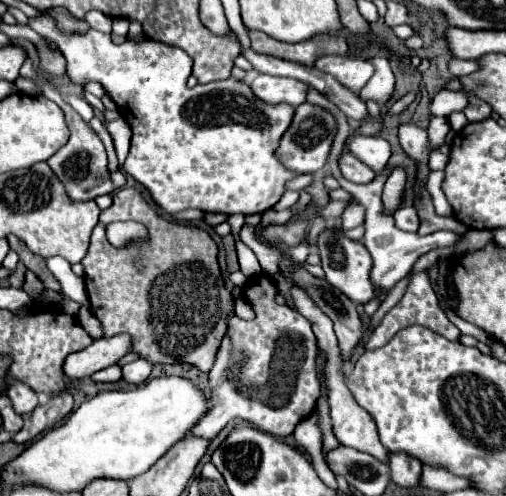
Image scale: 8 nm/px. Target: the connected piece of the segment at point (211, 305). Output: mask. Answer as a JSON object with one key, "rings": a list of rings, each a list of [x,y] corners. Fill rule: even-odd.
{"rings":[[[135,187],[119,189],[113,197],[113,205],[101,211],[101,221],[93,229],[91,245],[81,265],[85,269],[85,287],[89,293],[91,311],[99,317],[105,329],[105,337],[113,337],[115,333],[129,333],[133,337],[133,351],[139,353],[149,363],[191,363],[203,373],[207,373],[215,355],[221,347],[223,337],[227,335],[229,321],[229,303],[233,311],[233,295],[225,287],[225,279],[219,269],[219,247],[211,239],[211,235],[201,227],[195,227],[185,221],[169,221],[161,217],[137,191]],[[111,221],[137,221],[147,229],[145,242],[136,242],[125,247],[113,247],[107,241],[105,225]]]}

